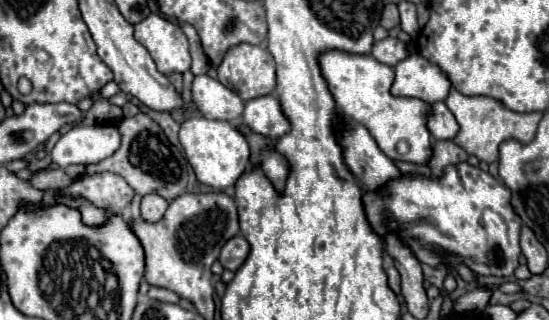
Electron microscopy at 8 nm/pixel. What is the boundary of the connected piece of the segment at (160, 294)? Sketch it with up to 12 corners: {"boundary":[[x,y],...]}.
{"boundary":[[152,286],[148,296],[160,302],[176,302],[180,300],[178,294],[172,290]]}

